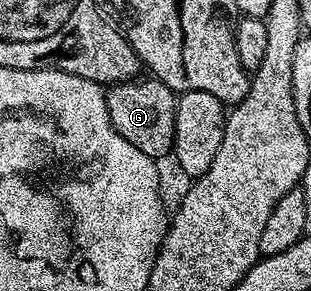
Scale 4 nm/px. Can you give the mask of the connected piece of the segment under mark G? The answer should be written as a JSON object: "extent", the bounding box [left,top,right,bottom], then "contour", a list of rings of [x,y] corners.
{"extent":[106,79,176,159],"contour":[[[155,79],[119,82],[107,90],[106,107],[110,123],[126,143],[134,143],[142,155],[153,159],[169,156],[174,143],[174,119],[176,118],[176,90],[166,87],[166,83]]]}

